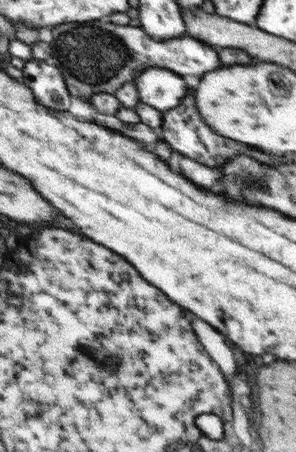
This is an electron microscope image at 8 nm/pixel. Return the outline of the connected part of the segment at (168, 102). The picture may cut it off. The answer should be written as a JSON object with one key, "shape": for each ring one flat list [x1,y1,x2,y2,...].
{"shape":[[150,67,136,76,142,103,167,112,180,105,186,96,186,81,182,75,160,67]]}

